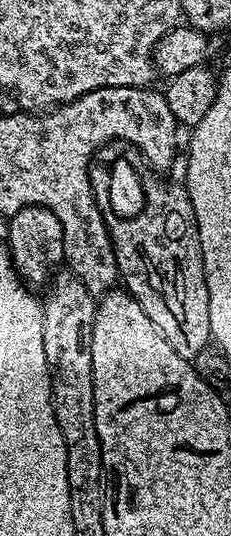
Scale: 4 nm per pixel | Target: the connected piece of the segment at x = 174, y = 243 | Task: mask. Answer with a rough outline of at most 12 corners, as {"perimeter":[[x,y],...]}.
{"perimeter":[[119,141],[90,164],[121,285],[180,356],[212,342],[185,185]]}

